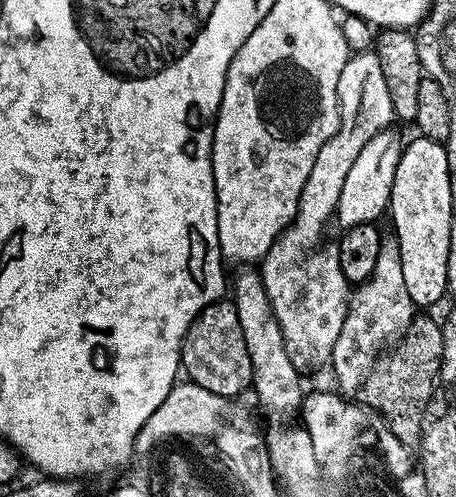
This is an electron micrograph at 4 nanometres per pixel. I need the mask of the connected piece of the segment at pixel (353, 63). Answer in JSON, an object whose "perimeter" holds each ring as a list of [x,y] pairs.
{"perimeter":[[[374,50],[348,55],[345,70],[337,78],[337,102],[337,134],[321,146],[313,170],[305,178],[291,225],[269,246],[261,261],[265,294],[269,294],[277,326],[281,326],[285,350],[289,350],[289,358],[301,374],[330,365],[333,346],[337,346],[337,334],[341,334],[347,313],[349,285],[345,274],[341,274],[338,251],[318,248],[323,227],[327,219],[330,221],[336,215],[338,198],[357,154],[375,134],[392,123],[395,114],[393,102],[389,102],[389,89],[385,87],[385,74],[381,74],[381,62]]]}

